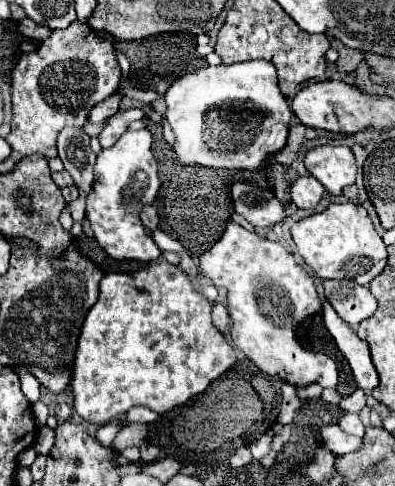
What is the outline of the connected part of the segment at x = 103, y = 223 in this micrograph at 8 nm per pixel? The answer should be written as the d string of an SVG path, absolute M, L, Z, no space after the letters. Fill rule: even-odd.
M125 132L111 148L103 148L95 162L93 188L87 194L85 214L99 246L115 260L155 260L159 246L147 236L139 218L143 206L153 204L161 182L149 182L149 166L157 166L151 152L151 132Z

